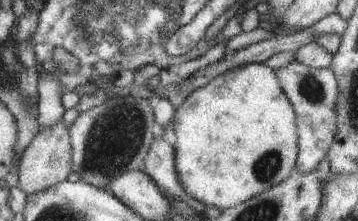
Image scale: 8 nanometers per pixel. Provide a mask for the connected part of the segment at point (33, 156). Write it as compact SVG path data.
M60 118L58 124L37 132L24 150L21 166L18 169L18 188L24 191L25 196L46 190L68 178L72 166L70 147L69 128L65 125L63 118Z

